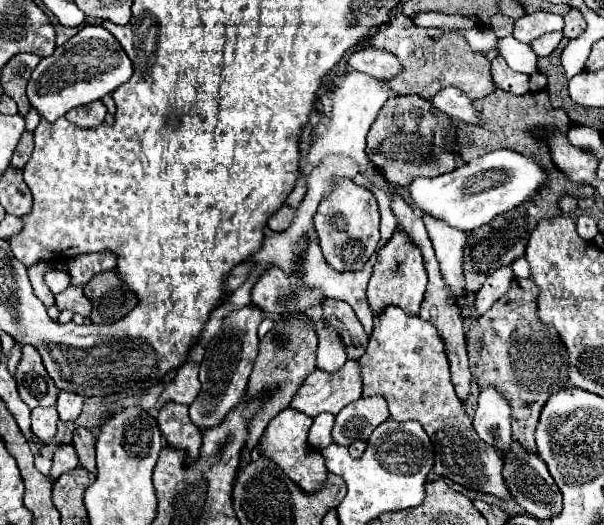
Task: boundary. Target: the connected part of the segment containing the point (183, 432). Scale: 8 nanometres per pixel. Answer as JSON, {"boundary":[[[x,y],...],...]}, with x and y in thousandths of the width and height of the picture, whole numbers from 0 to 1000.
{"boundary":[[[275,766],[262,785],[262,811],[281,850],[308,857],[315,872],[328,865],[334,830],[331,819],[321,811],[321,804],[315,804],[308,770]]]}

